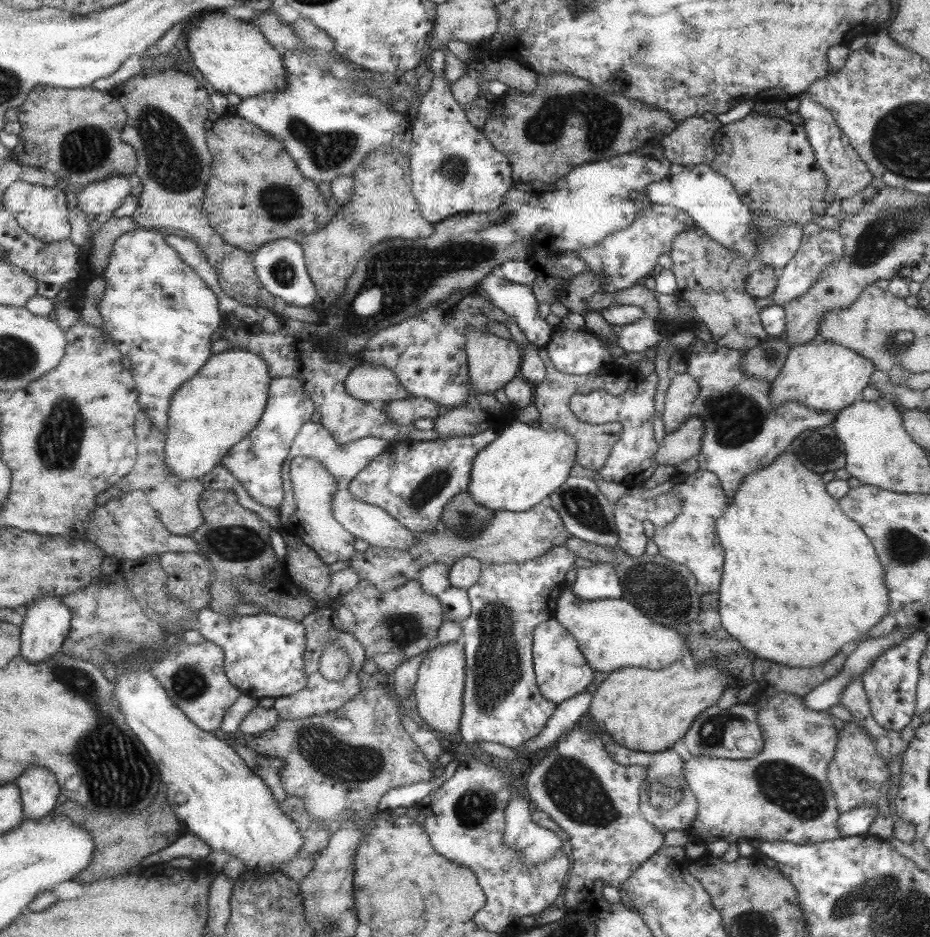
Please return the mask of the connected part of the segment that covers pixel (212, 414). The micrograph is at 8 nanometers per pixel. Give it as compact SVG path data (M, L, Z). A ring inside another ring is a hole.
M234 348L214 354L206 366L168 404L166 464L180 480L200 479L219 467L231 448L256 428L270 401L273 378L259 354Z

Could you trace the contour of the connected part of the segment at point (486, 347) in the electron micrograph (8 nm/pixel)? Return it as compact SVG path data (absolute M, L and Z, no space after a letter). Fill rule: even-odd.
M468 328L467 334L467 362L470 376L470 390L479 392L496 392L504 387L510 380L516 378L518 370L521 370L522 354L514 340L505 340L500 336L494 336L487 330L479 332L475 328Z

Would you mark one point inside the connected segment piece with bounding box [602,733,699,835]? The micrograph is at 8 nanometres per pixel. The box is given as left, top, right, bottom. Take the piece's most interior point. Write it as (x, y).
(666, 802)

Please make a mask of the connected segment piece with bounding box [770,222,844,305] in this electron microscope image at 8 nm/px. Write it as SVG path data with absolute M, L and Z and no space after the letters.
M812 222L806 223L799 252L786 267L779 271L779 286L770 296L774 300L774 305L783 305L785 302L802 296L818 281L820 273L842 256L844 256L844 242L836 225L824 228Z

